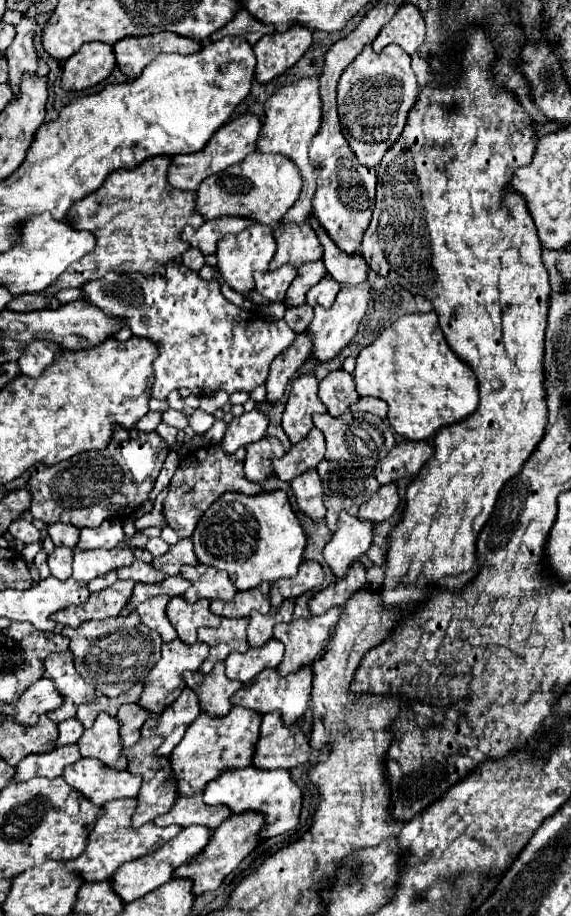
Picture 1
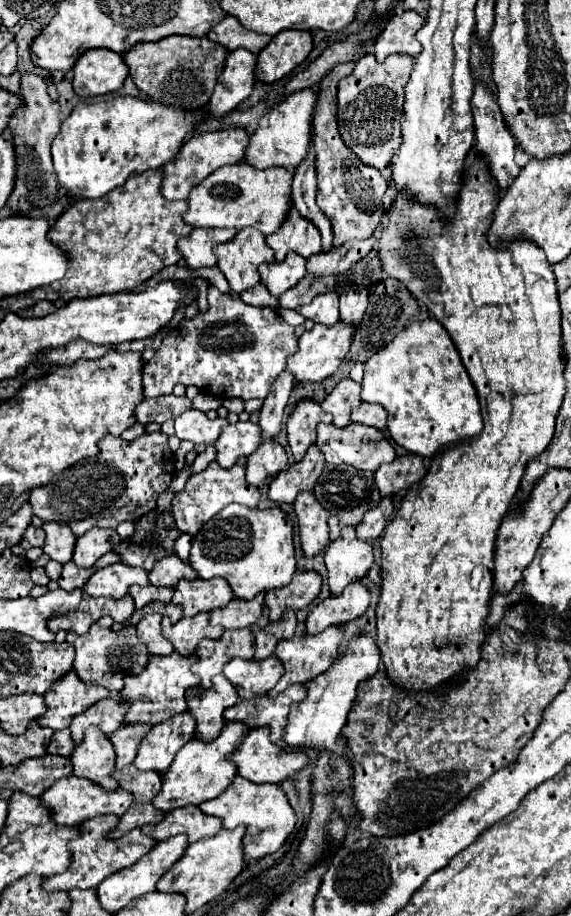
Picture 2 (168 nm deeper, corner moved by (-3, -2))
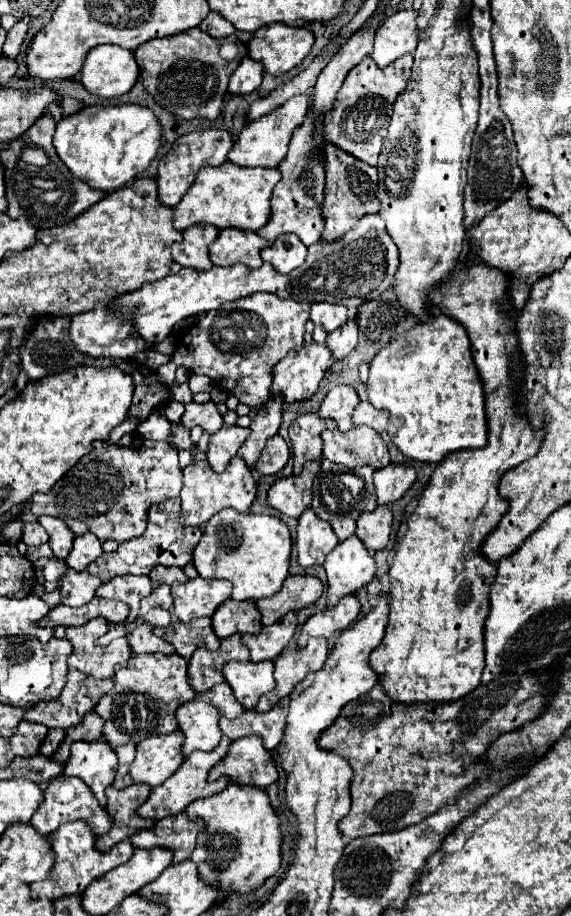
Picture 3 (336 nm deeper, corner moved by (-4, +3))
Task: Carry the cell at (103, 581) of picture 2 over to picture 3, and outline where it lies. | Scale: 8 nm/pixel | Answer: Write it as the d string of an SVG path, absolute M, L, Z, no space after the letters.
M115 576L97 588L97 596L113 598L113 600L121 600L121 602L129 604L131 614L129 614L127 622L133 622L137 618L141 598L147 596L151 592L151 588L153 586L151 586L149 576Z

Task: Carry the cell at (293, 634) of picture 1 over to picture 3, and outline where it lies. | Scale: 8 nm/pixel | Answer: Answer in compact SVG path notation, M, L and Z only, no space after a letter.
M311 638L311 642L301 650L285 650L275 658L275 688L267 692L255 710L271 710L281 698L289 696L295 684L299 684L309 672L325 666L327 660L327 640Z

